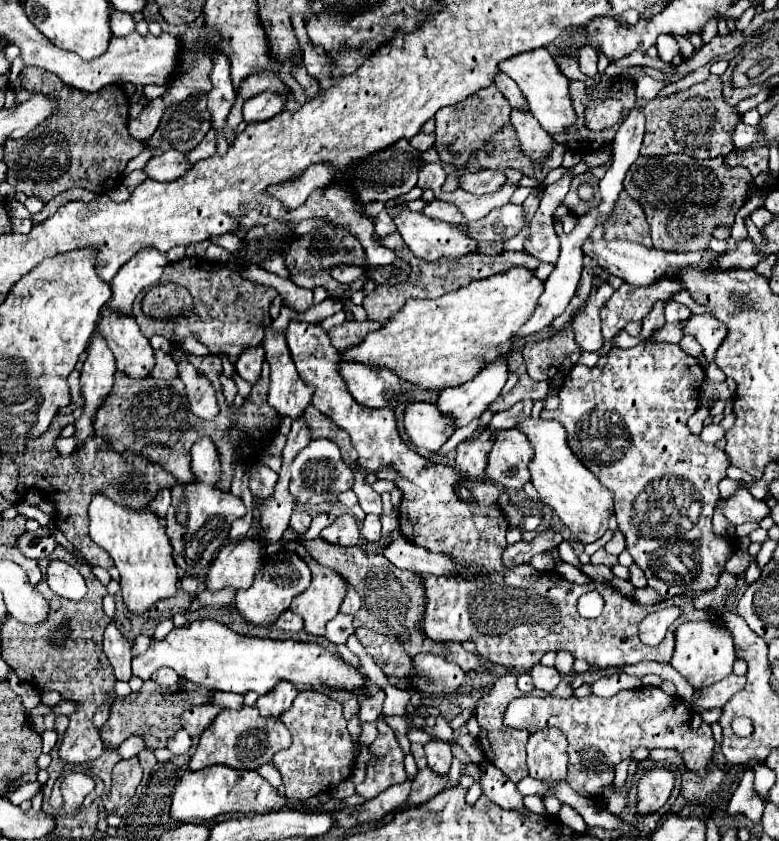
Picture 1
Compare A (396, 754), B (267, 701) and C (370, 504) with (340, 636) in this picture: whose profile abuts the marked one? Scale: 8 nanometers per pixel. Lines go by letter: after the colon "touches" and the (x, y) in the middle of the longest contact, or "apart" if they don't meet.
A: apart
B: apart
C: apart

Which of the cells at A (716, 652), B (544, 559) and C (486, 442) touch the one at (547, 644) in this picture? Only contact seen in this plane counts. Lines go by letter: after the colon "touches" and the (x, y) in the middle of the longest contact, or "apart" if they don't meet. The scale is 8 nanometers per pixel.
A: touches (685, 623)
B: touches (539, 570)
C: touches (466, 476)

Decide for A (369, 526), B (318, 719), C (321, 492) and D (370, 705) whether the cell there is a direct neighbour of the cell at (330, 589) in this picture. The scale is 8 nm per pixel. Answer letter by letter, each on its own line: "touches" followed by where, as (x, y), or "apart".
A: apart
B: apart
C: apart
D: apart

